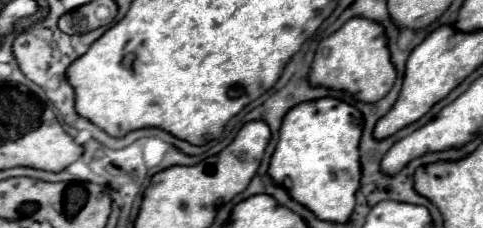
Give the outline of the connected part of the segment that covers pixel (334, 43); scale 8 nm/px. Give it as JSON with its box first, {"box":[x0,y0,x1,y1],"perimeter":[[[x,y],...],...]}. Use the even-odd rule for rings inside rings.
{"box":[309,18,395,102],"perimeter":[[[351,18],[337,32],[319,42],[315,60],[309,72],[313,84],[325,84],[327,88],[347,90],[361,102],[381,100],[395,84],[395,64],[391,62],[391,52],[387,46],[387,36],[383,24],[369,18]]]}

